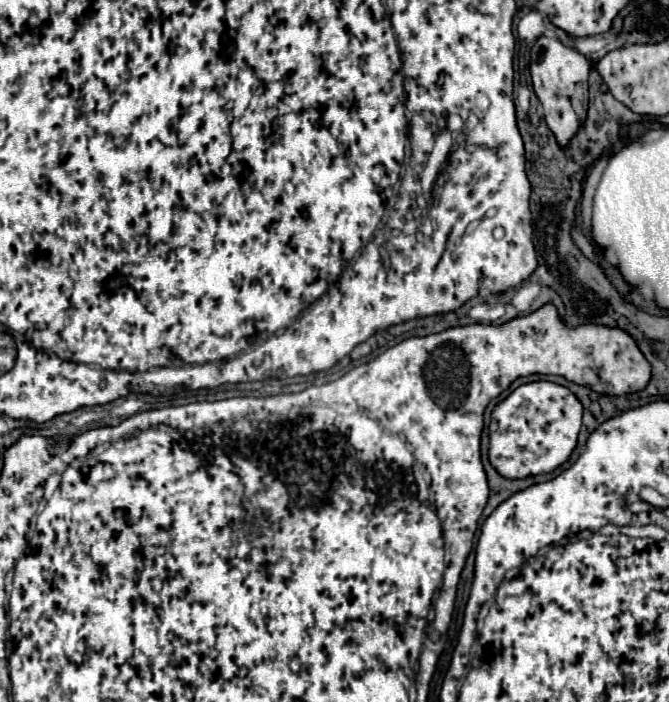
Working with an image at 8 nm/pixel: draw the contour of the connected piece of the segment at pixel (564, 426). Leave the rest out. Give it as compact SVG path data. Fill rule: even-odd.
M536 381L520 385L510 397L496 405L490 423L488 457L496 471L508 479L550 473L568 461L576 447L582 425L582 403L576 395L556 383Z

